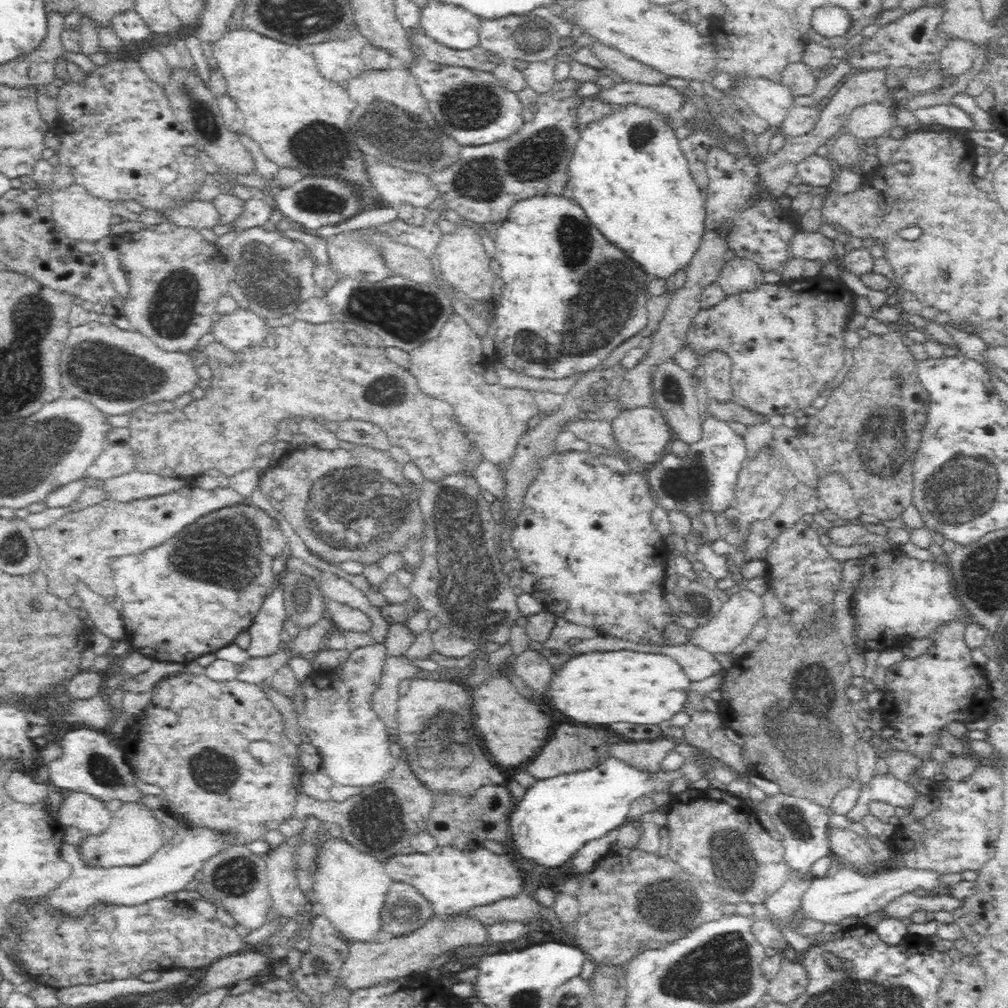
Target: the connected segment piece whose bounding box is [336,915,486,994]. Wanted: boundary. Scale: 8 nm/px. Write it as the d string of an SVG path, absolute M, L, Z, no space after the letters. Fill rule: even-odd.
M463 915L443 919L432 916L422 928L406 936L373 942L350 942L349 955L339 968L336 987L353 994L355 991L372 989L383 983L396 983L398 978L421 974L430 968L431 962L448 950L462 945L482 944L486 940L486 926Z

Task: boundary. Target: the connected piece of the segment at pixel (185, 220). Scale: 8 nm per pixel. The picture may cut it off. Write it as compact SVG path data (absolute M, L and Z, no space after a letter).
M198 200L184 204L179 208L170 208L162 212L169 222L181 227L190 227L197 230L212 230L220 225L220 211L212 201Z

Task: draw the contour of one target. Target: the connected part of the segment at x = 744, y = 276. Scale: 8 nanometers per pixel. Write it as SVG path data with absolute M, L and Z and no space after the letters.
M735 256L723 263L716 282L727 295L754 292L765 282L762 280L762 266L746 257Z

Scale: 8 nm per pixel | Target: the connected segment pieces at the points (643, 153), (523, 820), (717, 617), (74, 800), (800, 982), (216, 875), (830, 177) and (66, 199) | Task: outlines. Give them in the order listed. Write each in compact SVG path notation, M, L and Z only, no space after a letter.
M634 102L616 104L609 113L590 121L579 133L581 135L568 164L568 178L574 186L576 203L582 204L596 228L608 240L626 248L652 279L664 280L685 269L706 231L705 194L696 184L689 160L680 148L681 140L676 136L676 130L666 122L666 116L658 109L638 106Z
M612 756L590 772L572 774L574 776L537 780L520 798L520 804L516 802L509 812L507 824L516 850L522 858L538 866L562 866L586 842L602 838L606 832L626 823L632 802L643 796L668 792L672 780L679 777L674 770L660 769L656 774L644 774Z
M740 589L735 594L731 594L729 598L724 598L719 611L714 616L709 615L707 620L704 620L703 625L699 625L698 628L692 631L689 642L713 654L732 654L742 642L749 638L754 624L764 615L764 599L752 590Z
M65 792L58 821L64 828L73 827L82 832L84 838L100 836L110 826L111 812L106 803L89 795Z
M787 959L777 974L770 979L767 993L773 1001L789 1005L804 993L807 984L808 976L799 960Z
M239 858L219 867L211 876L212 893L228 892L236 898L252 889L255 882L250 866L249 859Z
M817 156L805 158L797 165L797 175L806 186L816 186L817 191L832 187L835 183L835 172L828 159Z
M74 182L68 188L54 189L52 197L52 220L72 239L96 243L104 236L110 235L110 226L113 225L113 206L109 201L92 196L82 185Z

